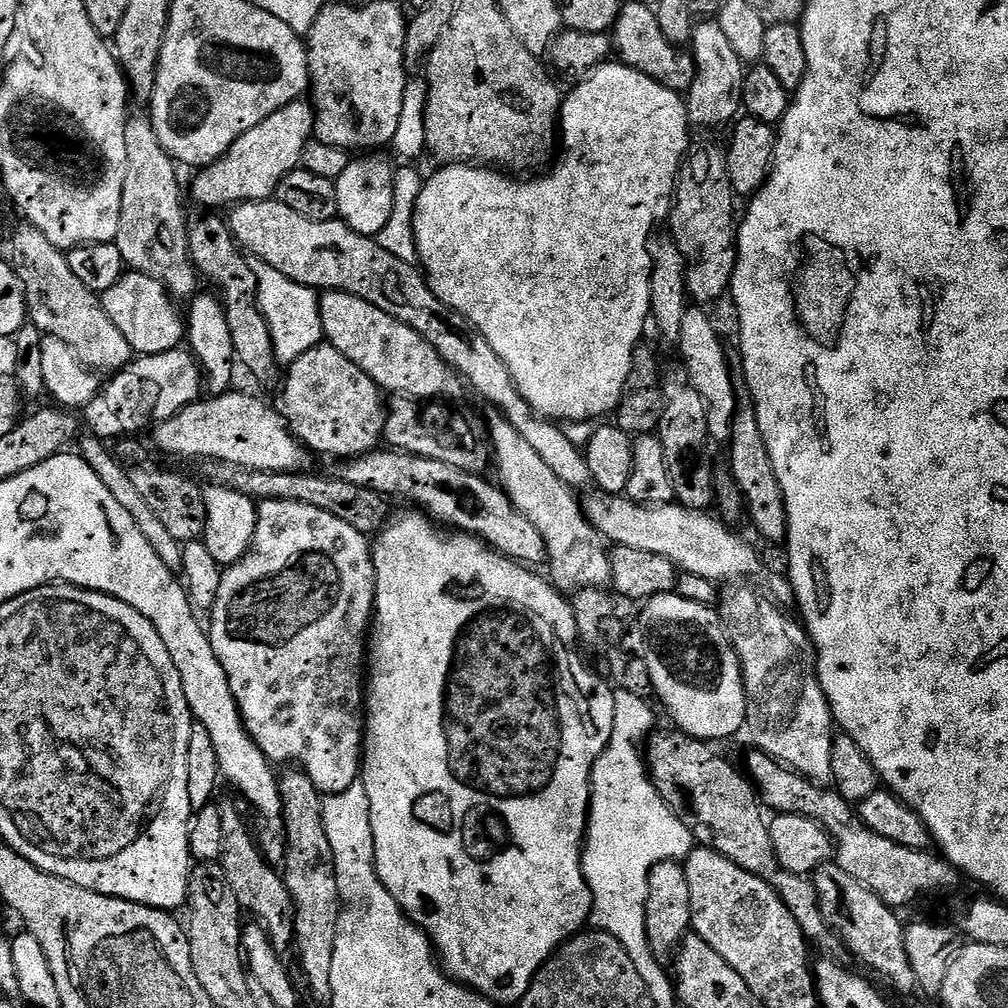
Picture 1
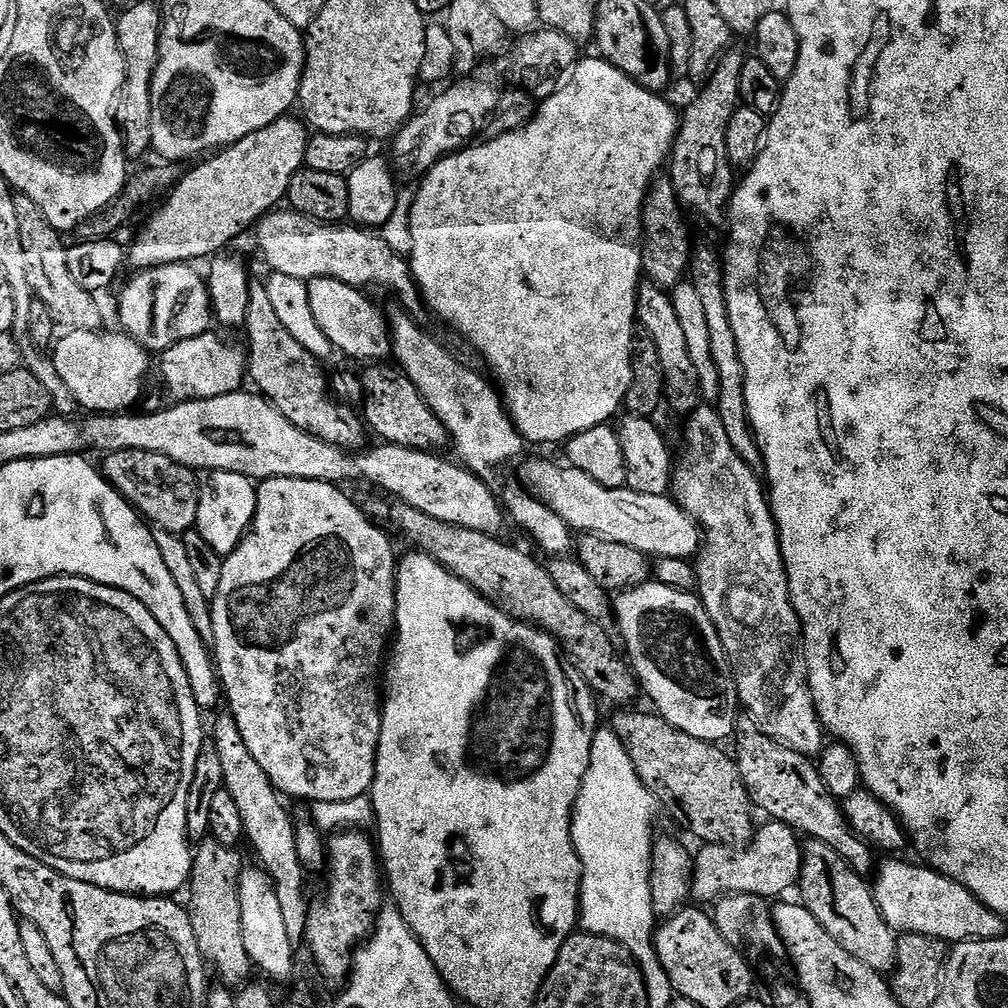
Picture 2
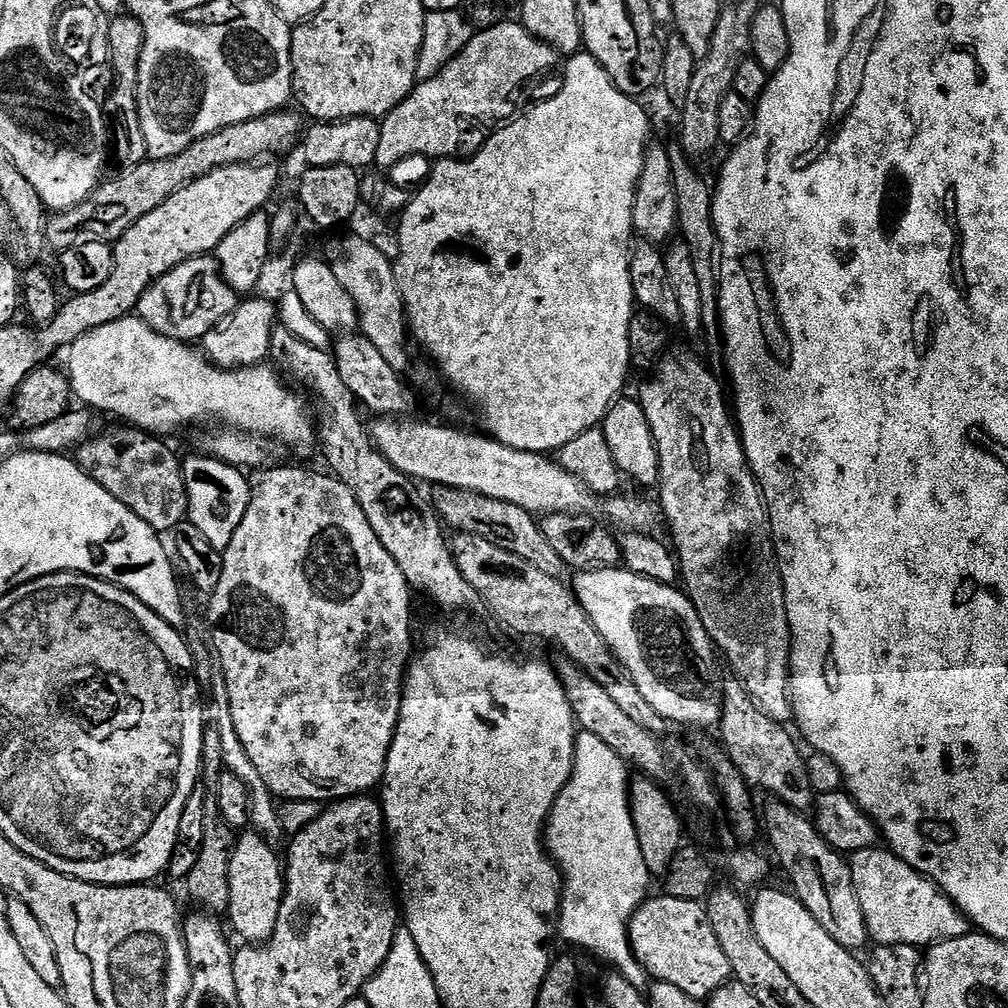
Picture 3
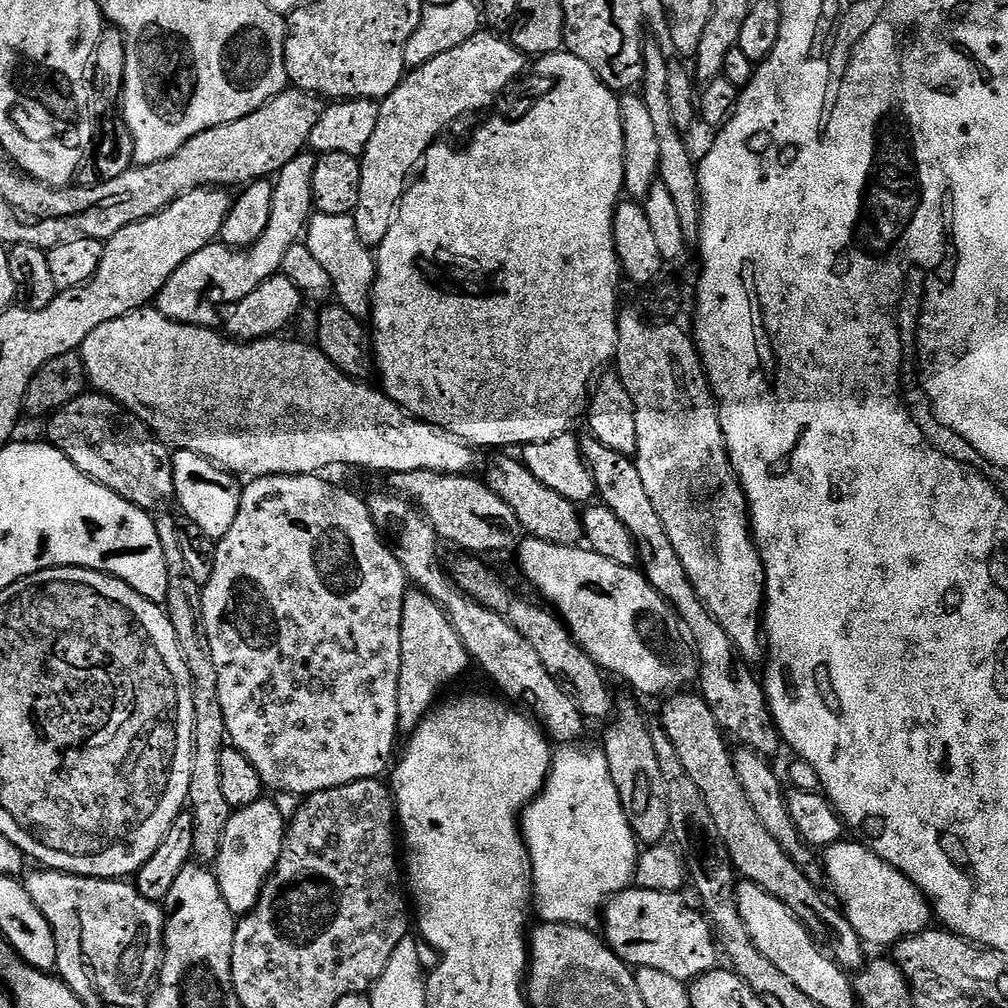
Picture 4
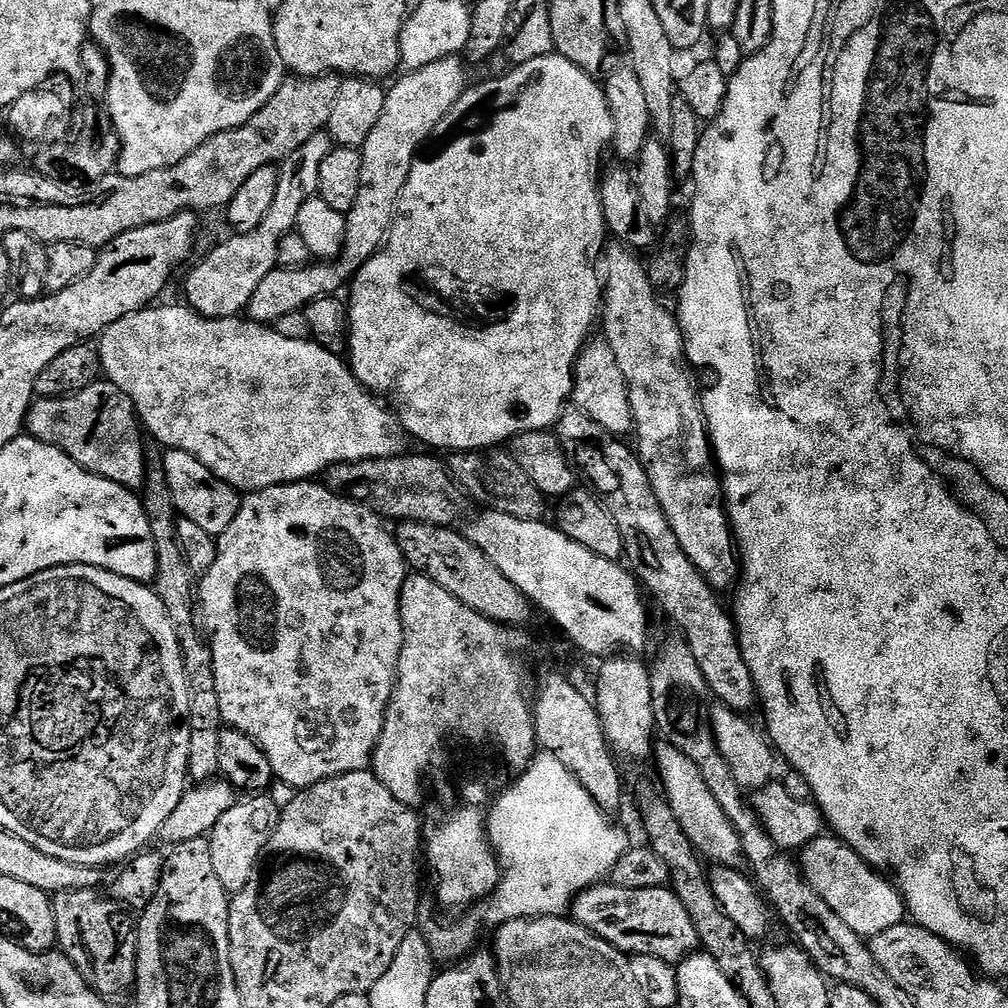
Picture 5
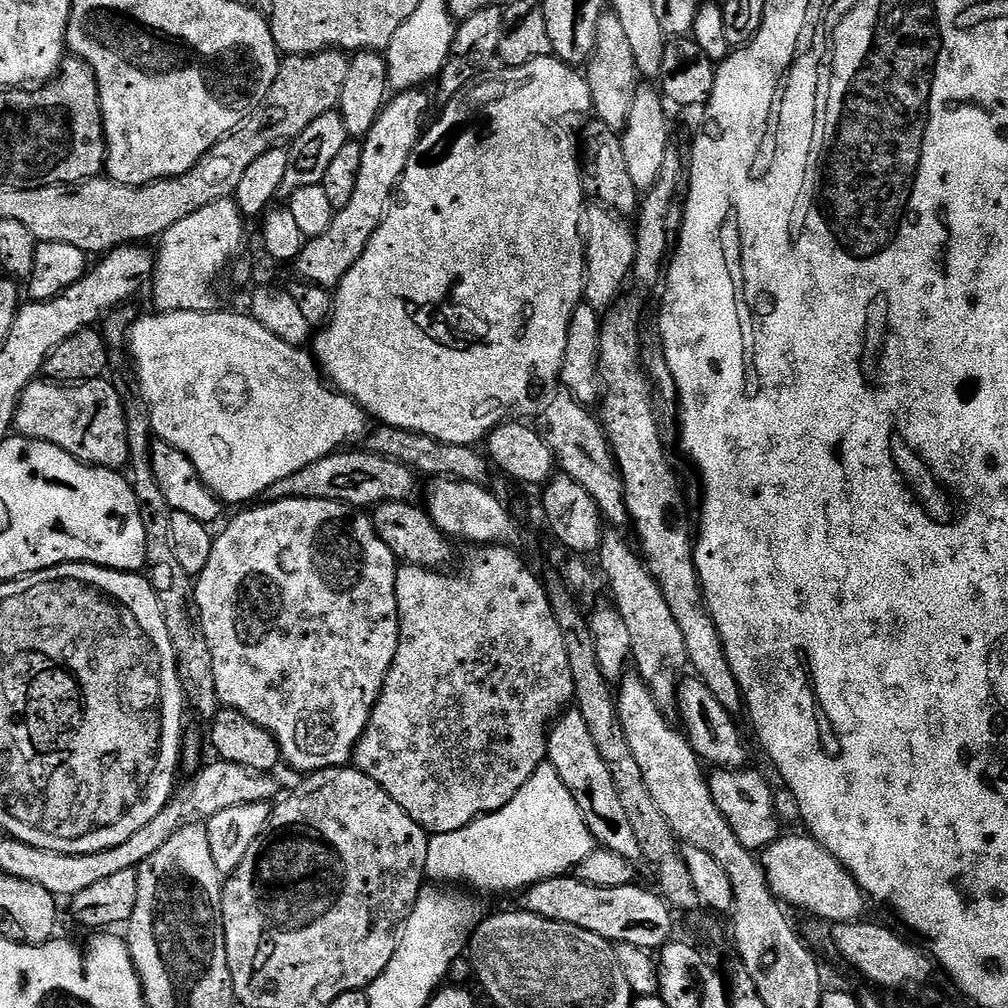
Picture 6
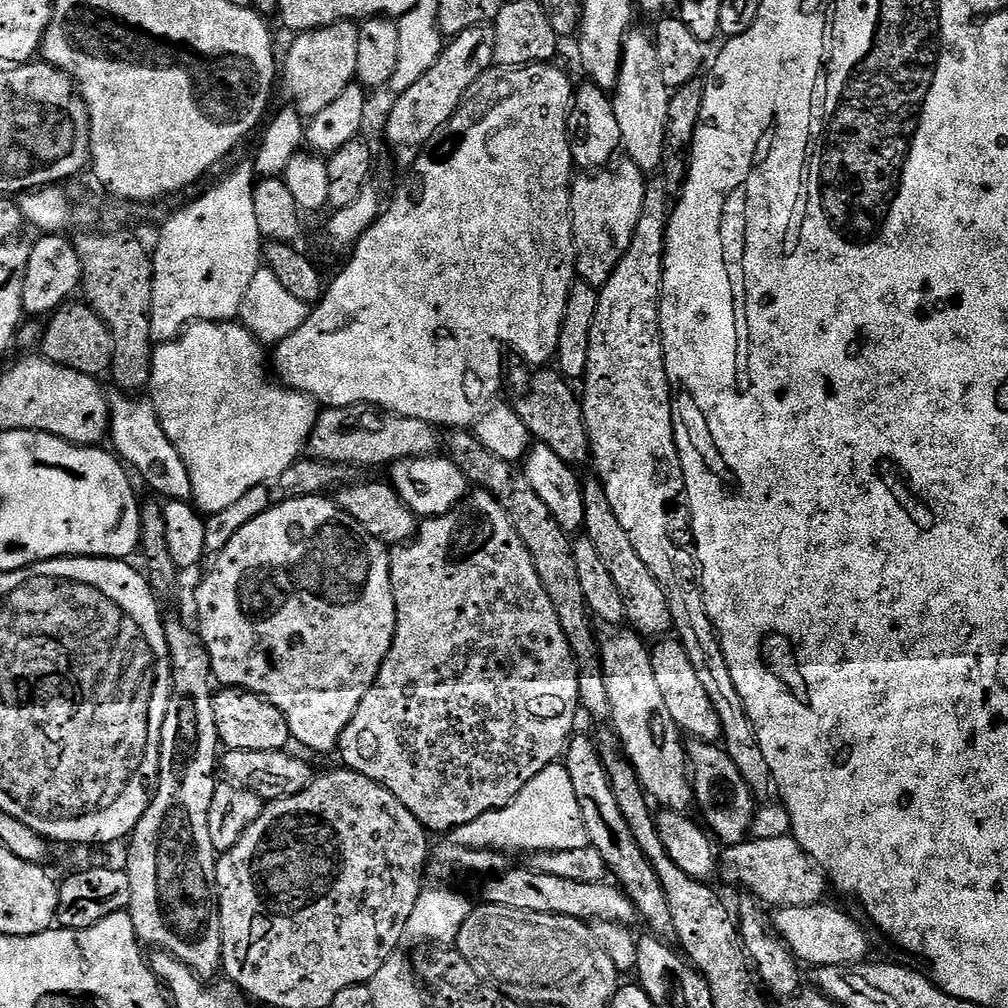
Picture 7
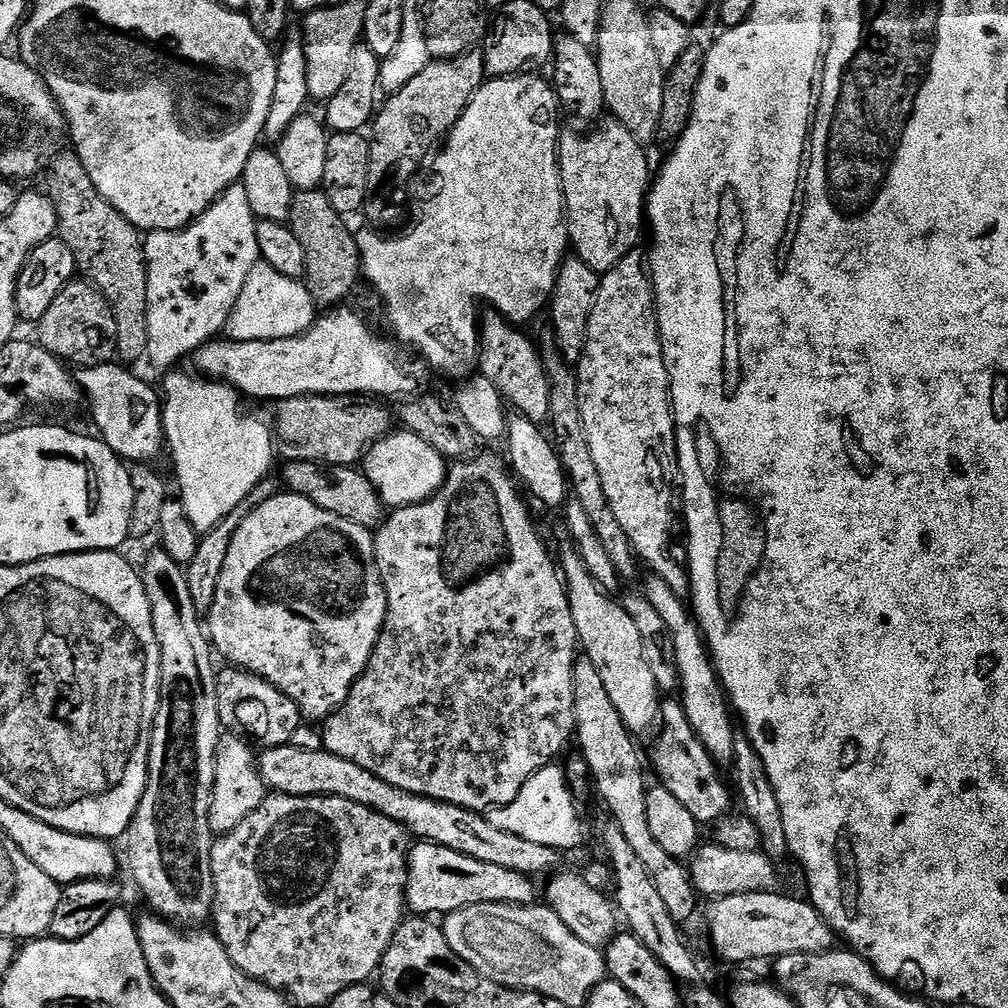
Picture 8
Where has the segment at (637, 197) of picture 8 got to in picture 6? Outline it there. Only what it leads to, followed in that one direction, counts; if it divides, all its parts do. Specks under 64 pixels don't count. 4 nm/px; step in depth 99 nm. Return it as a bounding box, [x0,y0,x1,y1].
[584,206,636,310]

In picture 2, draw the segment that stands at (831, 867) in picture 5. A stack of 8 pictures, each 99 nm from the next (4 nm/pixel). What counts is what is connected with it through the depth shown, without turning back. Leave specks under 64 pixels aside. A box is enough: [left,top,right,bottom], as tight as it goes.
[874,858,1006,945]

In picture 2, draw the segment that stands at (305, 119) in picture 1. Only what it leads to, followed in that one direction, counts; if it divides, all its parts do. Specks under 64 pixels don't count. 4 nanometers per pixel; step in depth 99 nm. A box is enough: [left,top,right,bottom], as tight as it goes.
[126,114,310,270]

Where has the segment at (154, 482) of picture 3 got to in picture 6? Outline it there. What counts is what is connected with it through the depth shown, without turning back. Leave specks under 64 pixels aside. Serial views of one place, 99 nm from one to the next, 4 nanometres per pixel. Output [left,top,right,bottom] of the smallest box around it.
[14,378,128,469]

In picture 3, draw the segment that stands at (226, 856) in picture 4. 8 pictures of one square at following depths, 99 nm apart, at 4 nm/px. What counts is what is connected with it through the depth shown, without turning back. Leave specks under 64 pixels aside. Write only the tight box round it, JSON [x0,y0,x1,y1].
[227,830,284,942]

